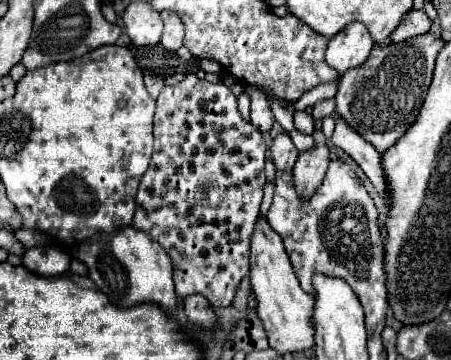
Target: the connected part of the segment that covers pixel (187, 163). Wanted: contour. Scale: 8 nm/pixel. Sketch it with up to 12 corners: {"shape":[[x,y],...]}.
{"shape":[[223,83],[165,87],[133,227],[177,295],[249,273],[265,139]]}

